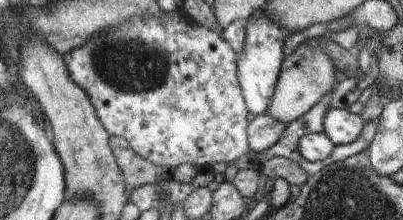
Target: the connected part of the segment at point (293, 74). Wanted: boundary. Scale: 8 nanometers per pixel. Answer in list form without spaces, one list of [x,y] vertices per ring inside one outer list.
[[[308,37],[294,52],[285,57],[276,92],[264,115],[272,116],[287,126],[308,112],[312,106],[320,102],[324,94],[328,94],[332,90],[332,86],[337,81],[337,67],[328,64],[329,61],[330,59],[325,54],[325,46],[321,45],[321,39]]]

